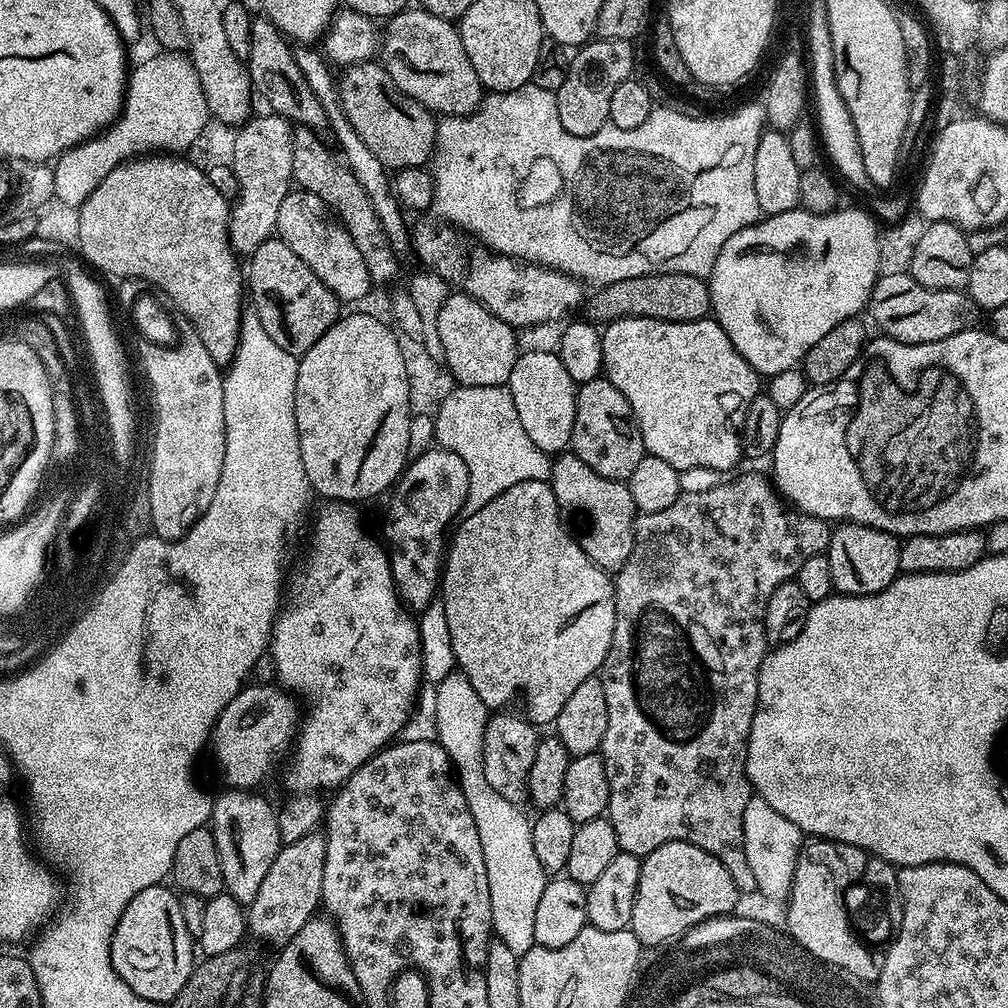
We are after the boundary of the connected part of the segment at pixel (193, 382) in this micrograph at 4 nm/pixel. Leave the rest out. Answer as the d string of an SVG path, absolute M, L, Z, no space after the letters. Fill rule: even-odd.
M174 316L184 340L180 348L145 347L144 372L156 403L156 434L152 439L149 474L150 514L155 535L182 540L210 506L226 454L224 377L202 346L202 338L184 316Z

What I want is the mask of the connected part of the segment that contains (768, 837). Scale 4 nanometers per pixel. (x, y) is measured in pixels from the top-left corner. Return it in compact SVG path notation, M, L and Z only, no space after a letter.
M753 794L746 802L746 814L742 814L742 834L746 846L746 862L750 862L750 871L754 874L756 889L759 895L768 900L785 901L792 889L796 855L800 852L802 833L790 818L782 818L770 802Z

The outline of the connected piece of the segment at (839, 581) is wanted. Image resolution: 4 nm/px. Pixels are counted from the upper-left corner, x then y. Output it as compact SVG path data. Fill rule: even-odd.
M851 522L841 523L833 531L826 553L830 574L834 574L835 591L842 596L869 596L886 590L901 575L900 545L901 541L888 532Z

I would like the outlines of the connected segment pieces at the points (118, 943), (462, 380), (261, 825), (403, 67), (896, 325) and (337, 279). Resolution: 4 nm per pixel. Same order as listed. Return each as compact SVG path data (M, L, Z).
M158 883L134 894L130 906L122 912L110 946L112 969L124 977L126 986L130 986L138 998L146 998L152 1006L172 1001L178 990L186 986L194 967L194 938L190 930L186 930L180 896L171 887L164 887Z
M463 290L453 291L438 310L435 328L438 330L442 360L448 363L455 383L460 386L507 385L518 355L516 349L517 329L511 328L502 318L490 314Z
M224 790L220 797L215 797L210 821L218 846L218 858L222 862L225 889L238 903L245 906L251 904L258 894L270 864L282 847L276 821L277 809L272 809L262 797L256 795L260 794L252 790Z
M416 6L396 13L387 24L388 32L382 38L382 62L404 94L441 117L469 116L479 108L486 89L478 74L474 74L474 66L470 66L460 29L453 21Z
M908 272L890 273L881 275L876 281L872 297L868 300L867 315L872 315L872 320L877 324L883 335L891 340L906 342L907 344L921 344L922 342L938 342L942 338L950 338L950 334L965 332L977 323L978 309L974 301L964 290L934 290L922 286Z
M295 191L286 193L281 200L279 197L275 205L275 235L282 242L286 242L286 246L290 246L290 250L294 250L294 254L298 254L298 258L302 258L302 262L306 262L306 266L310 266L310 270L318 274L318 278L322 278L324 285L335 294L337 300L347 302L362 299L374 288L366 270L366 258L362 258L362 250L354 246L350 234L345 232L339 223L330 219L318 194Z

